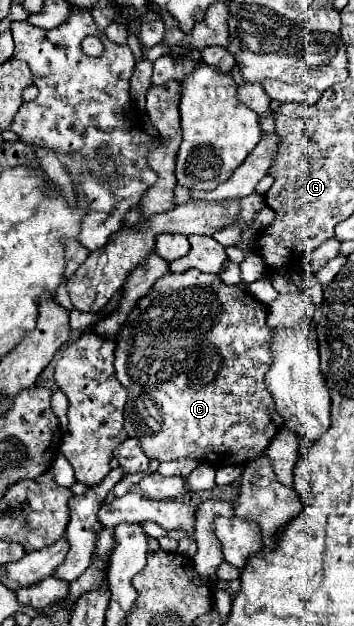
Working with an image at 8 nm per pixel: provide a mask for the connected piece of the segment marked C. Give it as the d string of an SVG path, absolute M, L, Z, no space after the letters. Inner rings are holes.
M186 270L180 274L168 272L166 276L156 280L156 284L150 288L150 292L144 298L138 300L136 308L128 314L126 322L120 328L120 334L116 340L114 370L120 384L128 390L128 402L124 410L124 430L128 432L130 438L140 440L140 448L148 458L156 458L160 462L176 460L176 458L196 458L196 460L204 460L204 464L210 464L214 468L222 468L222 466L244 466L262 456L270 440L282 428L282 418L274 410L274 400L264 384L264 374L268 372L272 364L272 352L270 352L272 328L266 326L266 314L268 314L266 304L256 300L250 292L242 290L240 286L224 284L218 274L204 274L200 270Z

